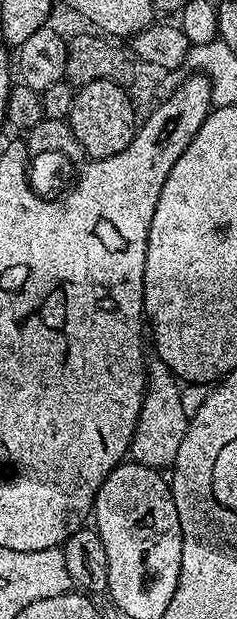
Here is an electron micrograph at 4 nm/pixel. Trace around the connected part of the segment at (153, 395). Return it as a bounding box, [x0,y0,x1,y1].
[130,360,189,471]

